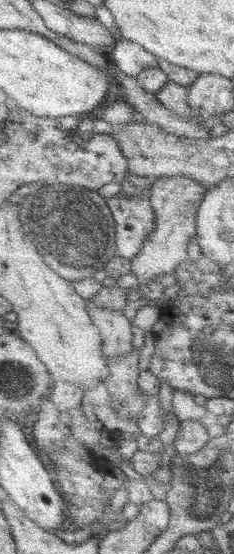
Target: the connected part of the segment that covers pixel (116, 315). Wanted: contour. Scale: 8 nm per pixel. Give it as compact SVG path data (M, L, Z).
M93 298L88 299L88 309L92 319L100 327L109 362L114 358L128 357L135 350L132 320L123 311L101 306Z

